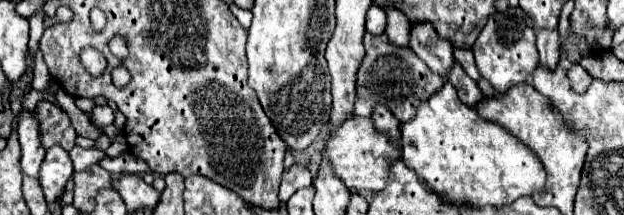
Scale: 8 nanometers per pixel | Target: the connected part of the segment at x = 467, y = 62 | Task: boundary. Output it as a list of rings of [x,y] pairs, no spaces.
[[[454,49],[454,59],[464,67],[464,71],[466,71],[472,79],[480,79],[480,73],[478,73],[476,63],[474,63],[472,49]]]

